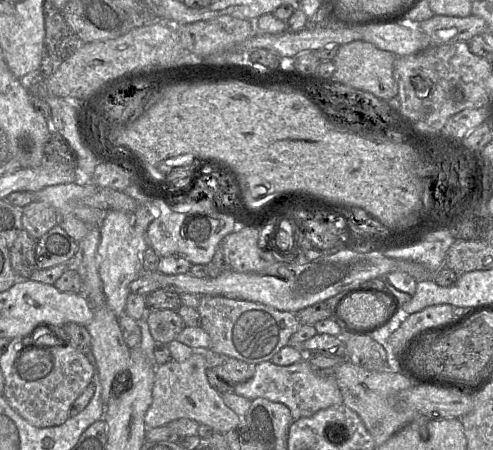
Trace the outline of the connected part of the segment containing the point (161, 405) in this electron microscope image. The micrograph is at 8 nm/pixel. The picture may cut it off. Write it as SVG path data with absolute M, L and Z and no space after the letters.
M194 352L184 362L170 360L156 366L152 388L152 402L145 414L147 429L168 425L171 421L185 418L210 426L214 432L226 434L238 427L241 417L232 411L221 395L208 382L208 362L203 352Z

